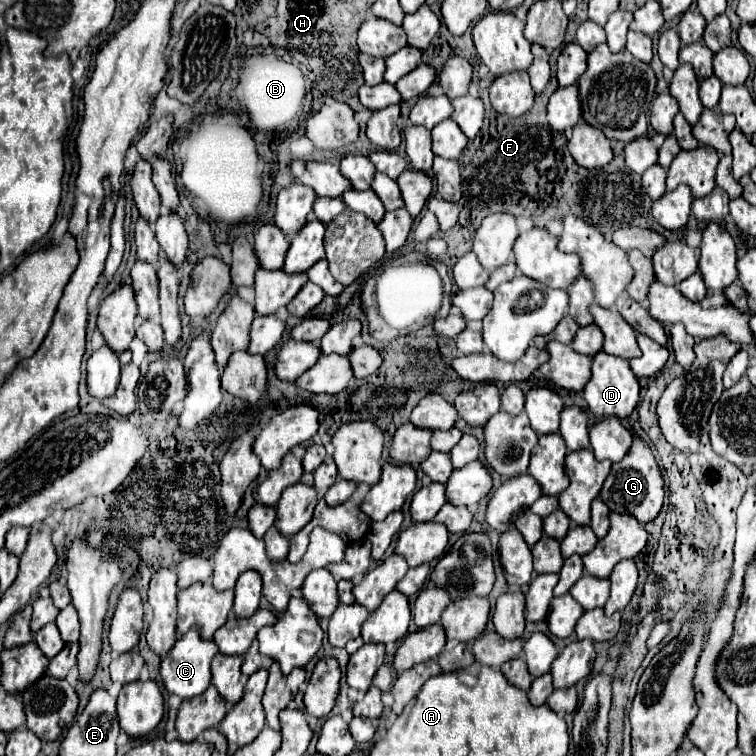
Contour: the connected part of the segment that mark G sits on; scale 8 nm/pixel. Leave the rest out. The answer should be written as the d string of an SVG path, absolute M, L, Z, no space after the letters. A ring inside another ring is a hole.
M636 436L630 450L626 452L626 456L618 464L612 464L612 472L608 474L608 478L602 486L600 498L606 500L606 504L612 512L620 512L620 514L626 512L642 524L646 524L658 516L658 512L662 508L662 500L664 500L664 482L662 482L658 464L654 460L654 454L642 438Z

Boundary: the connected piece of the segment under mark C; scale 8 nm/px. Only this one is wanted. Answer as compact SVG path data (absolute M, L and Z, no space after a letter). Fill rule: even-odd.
M198 626L190 628L184 636L180 636L176 640L176 644L168 652L168 656L162 658L160 676L162 676L162 682L164 682L166 690L170 694L180 696L182 700L200 696L210 686L210 678L212 678L212 674L210 674L210 662L212 662L212 658L216 654L218 654L218 646L214 642L210 642L210 640L200 638L200 628Z

